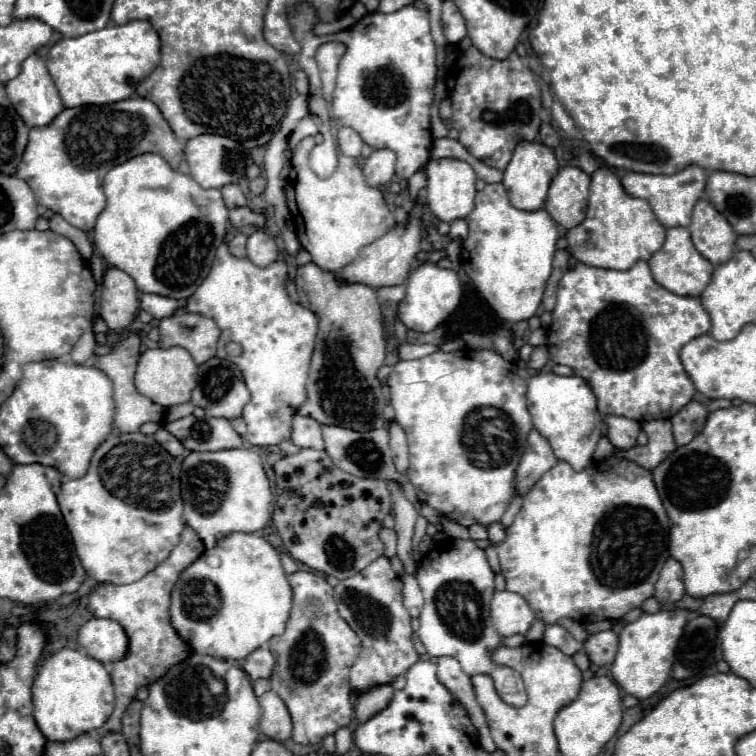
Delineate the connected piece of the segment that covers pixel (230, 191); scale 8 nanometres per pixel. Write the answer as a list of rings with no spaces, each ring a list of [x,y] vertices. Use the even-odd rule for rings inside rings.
[[[225,185],[225,189],[221,189],[221,195],[223,195],[223,201],[225,201],[225,205],[229,209],[247,205],[247,199],[245,199],[245,195],[243,195],[239,185]]]

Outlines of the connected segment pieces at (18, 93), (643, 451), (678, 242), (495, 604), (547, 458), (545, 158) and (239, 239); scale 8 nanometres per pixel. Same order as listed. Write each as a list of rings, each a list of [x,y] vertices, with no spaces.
[[[29,55],[21,65],[21,73],[7,81],[5,89],[11,105],[29,127],[49,125],[63,109],[57,87],[39,55]]]
[[[667,419],[647,421],[647,423],[643,423],[643,431],[649,437],[647,445],[643,445],[643,447],[635,445],[633,449],[617,451],[617,455],[631,459],[645,469],[655,469],[669,453],[673,453],[673,449],[677,449],[673,433],[671,433],[671,425]]]
[[[687,227],[667,229],[665,243],[657,253],[653,253],[653,257],[649,259],[649,267],[651,267],[653,279],[661,287],[669,289],[675,295],[689,295],[689,297],[699,297],[701,289],[709,285],[709,277],[713,275],[713,265],[709,265],[709,261],[705,261],[705,257],[701,257],[701,253],[693,249],[693,241],[689,237]]]
[[[497,591],[491,601],[491,621],[493,627],[503,635],[525,635],[535,621],[535,613],[527,601],[511,591]]]
[[[531,429],[527,437],[527,449],[517,467],[517,477],[515,477],[517,493],[519,495],[529,493],[533,485],[541,479],[541,475],[549,471],[553,465],[557,465],[557,461],[559,459],[553,455],[549,441],[539,431]]]
[[[521,141],[515,147],[513,157],[503,171],[503,184],[501,185],[505,185],[509,199],[513,201],[513,205],[517,205],[517,209],[539,209],[545,201],[549,181],[553,179],[553,173],[557,173],[557,169],[559,165],[551,147],[539,141]]]
[[[239,233],[235,235],[231,241],[229,241],[229,253],[233,257],[245,257],[245,241],[247,241],[247,235]]]

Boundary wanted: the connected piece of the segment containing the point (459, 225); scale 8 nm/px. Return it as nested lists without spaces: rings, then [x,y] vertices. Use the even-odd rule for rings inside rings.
[[[457,219],[451,223],[451,231],[449,231],[449,237],[451,239],[457,239],[457,241],[463,241],[467,239],[467,225],[463,219]]]

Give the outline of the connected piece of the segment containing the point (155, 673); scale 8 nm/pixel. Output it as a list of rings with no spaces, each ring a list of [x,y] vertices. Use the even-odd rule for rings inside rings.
[[[185,525],[181,533],[181,543],[171,551],[171,555],[157,565],[153,571],[149,571],[145,577],[141,577],[135,583],[129,585],[113,585],[113,583],[99,583],[89,593],[89,605],[87,609],[95,617],[109,617],[117,621],[127,637],[129,637],[129,649],[127,655],[121,661],[115,661],[111,667],[111,677],[115,685],[115,711],[105,721],[103,727],[97,729],[97,733],[103,737],[105,733],[119,733],[121,731],[121,715],[125,713],[127,705],[135,699],[135,693],[139,687],[147,687],[155,683],[159,677],[163,677],[169,667],[181,663],[187,659],[193,651],[191,647],[179,637],[179,633],[171,625],[169,617],[169,603],[171,603],[171,591],[175,581],[179,579],[179,573],[187,569],[201,553],[205,551],[203,541],[197,537],[197,533]]]

